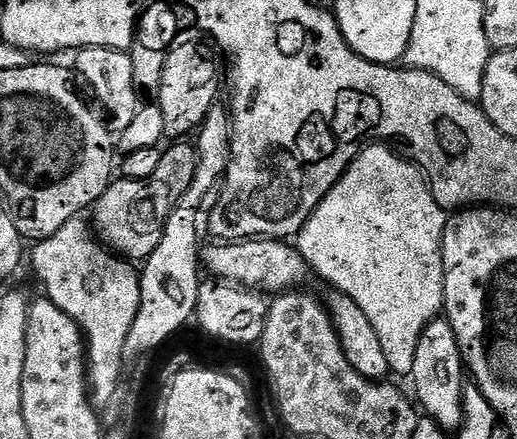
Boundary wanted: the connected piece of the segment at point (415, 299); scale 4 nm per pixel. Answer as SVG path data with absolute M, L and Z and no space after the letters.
M370 145L345 170L341 180L327 193L305 228L295 237L295 246L314 272L333 286L334 292L347 298L367 316L375 328L375 337L383 345L387 365L395 376L411 376L416 346L430 322L442 314L445 306L445 274L441 260L441 242L447 222L446 211L438 205L429 180L408 158L388 151L385 145Z

